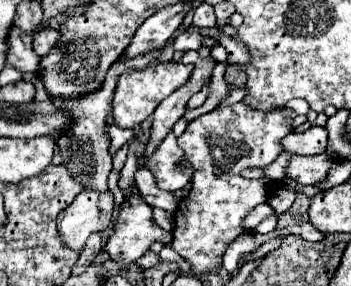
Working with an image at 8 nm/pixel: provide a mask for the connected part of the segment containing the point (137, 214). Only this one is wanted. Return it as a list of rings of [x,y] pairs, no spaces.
[[[134,189],[130,199],[122,203],[120,207],[120,215],[118,215],[118,221],[116,221],[116,227],[114,227],[114,233],[108,237],[108,243],[106,243],[106,251],[110,253],[110,259],[118,265],[130,265],[130,263],[136,263],[140,257],[144,257],[148,251],[150,251],[150,245],[152,243],[164,243],[168,245],[172,241],[172,233],[170,231],[164,231],[152,217],[152,209],[150,205],[146,205],[140,197],[138,197],[138,191]]]

